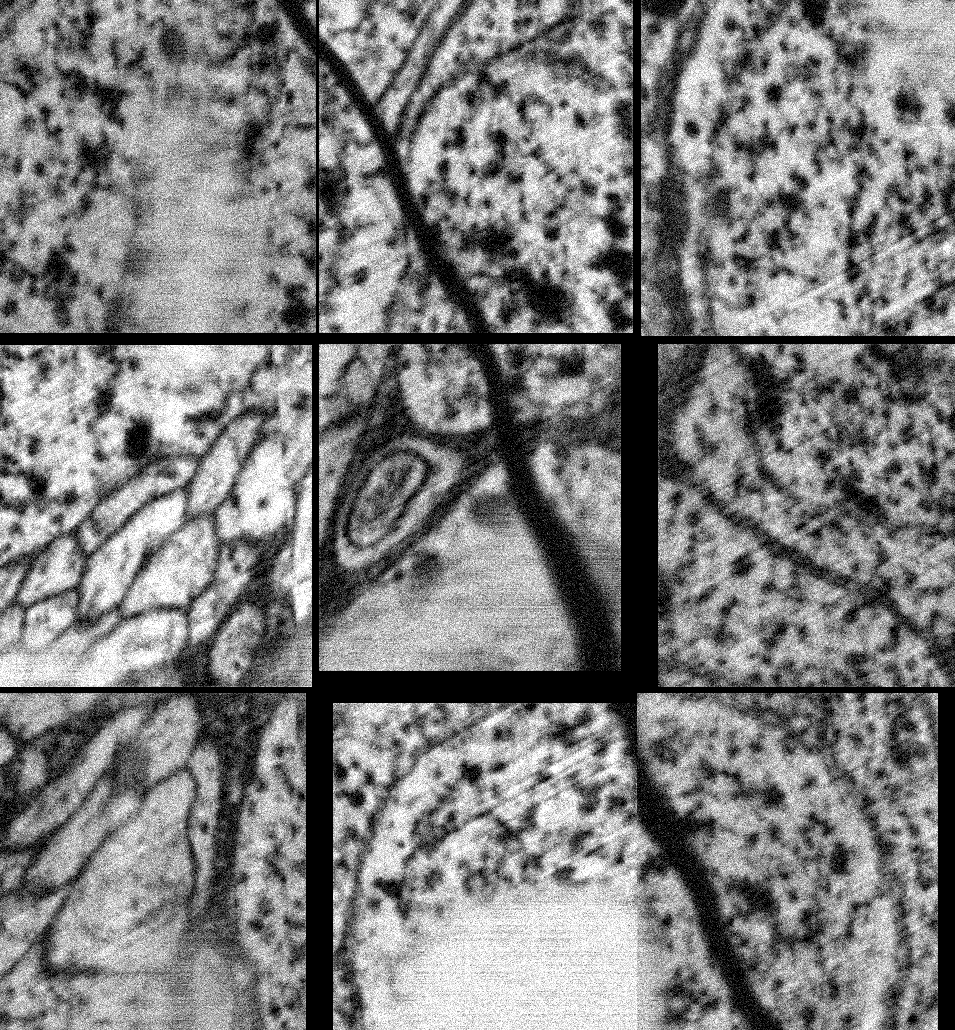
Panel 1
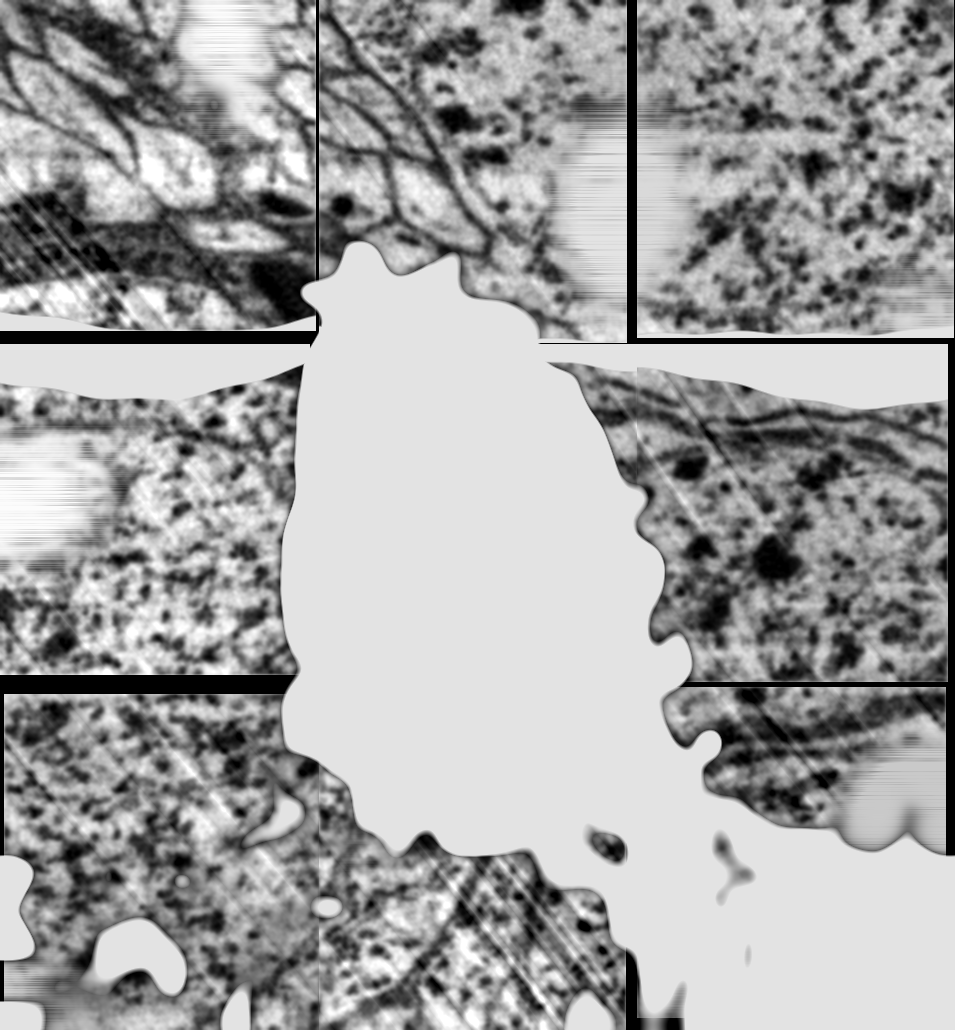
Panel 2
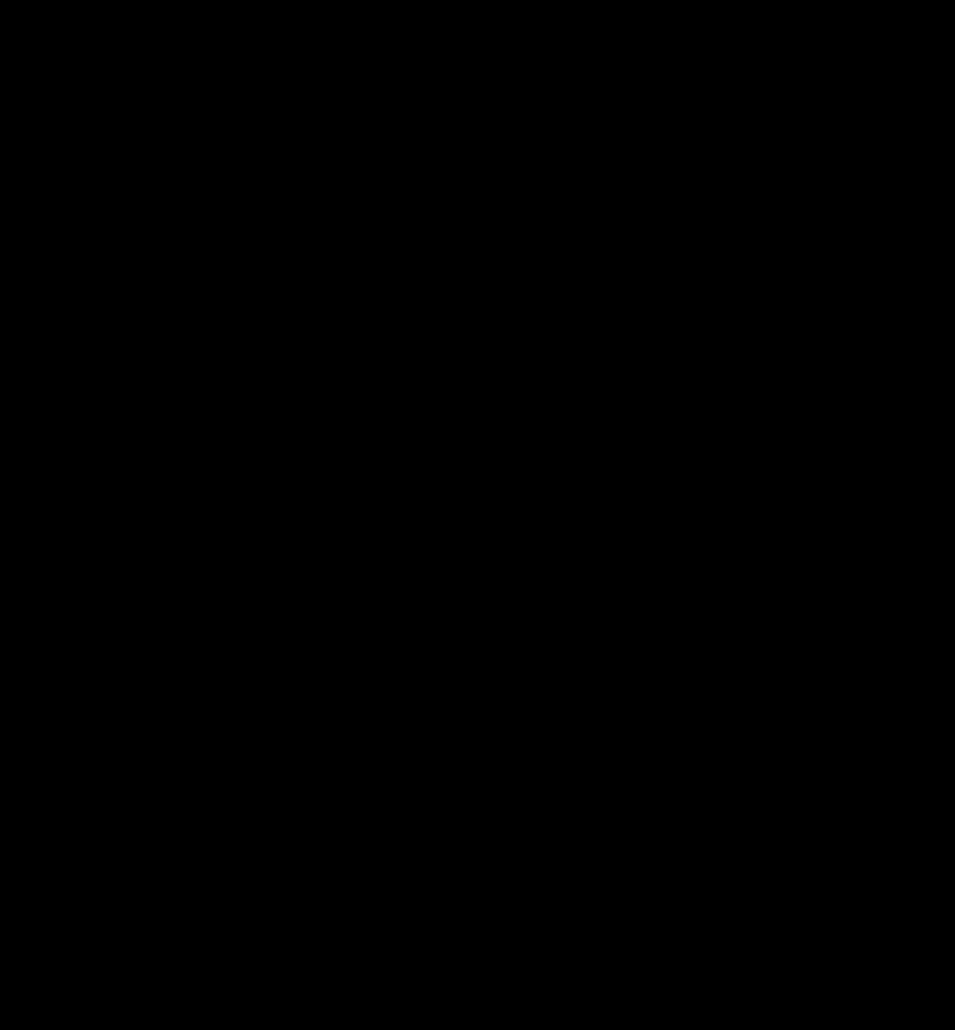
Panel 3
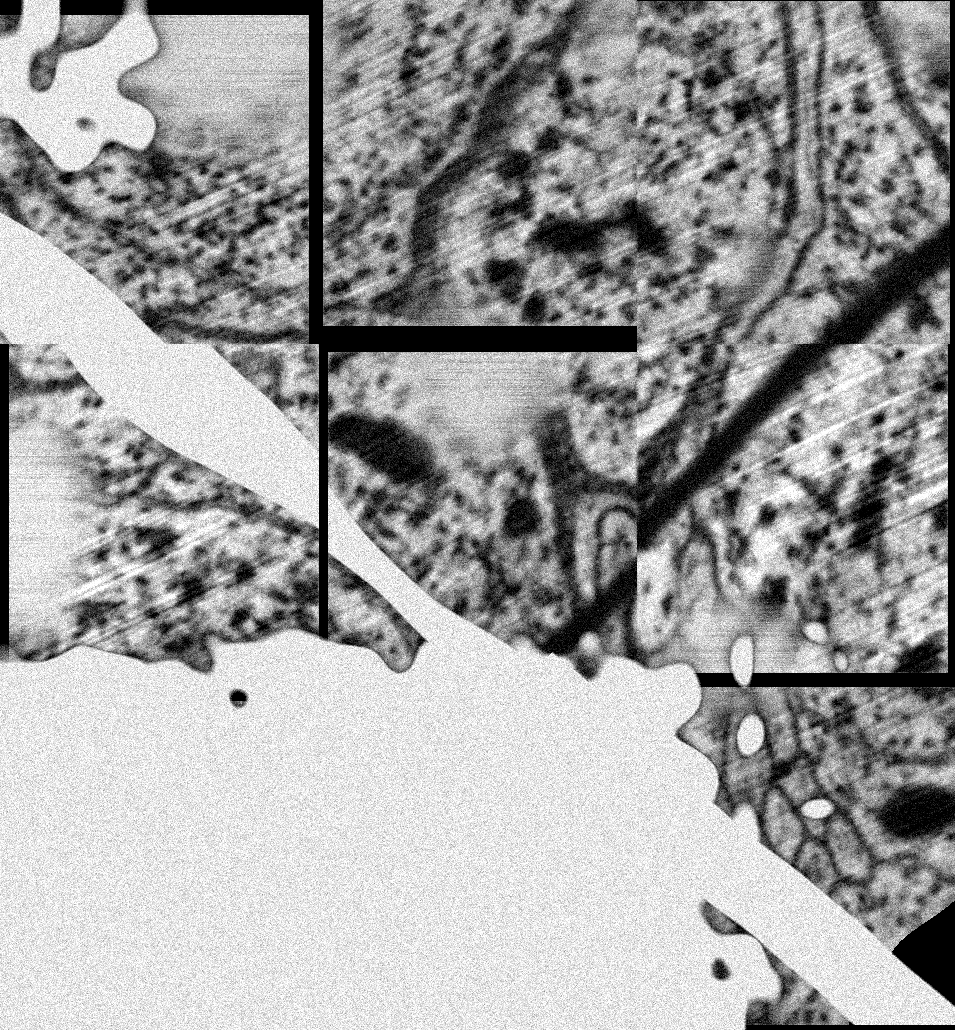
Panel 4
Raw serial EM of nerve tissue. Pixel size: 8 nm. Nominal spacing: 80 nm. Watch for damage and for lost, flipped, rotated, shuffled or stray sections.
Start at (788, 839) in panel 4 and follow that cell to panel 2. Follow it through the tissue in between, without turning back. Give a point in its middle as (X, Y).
(294, 47)

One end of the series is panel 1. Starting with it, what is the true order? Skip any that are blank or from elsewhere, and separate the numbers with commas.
1, 4, 2

